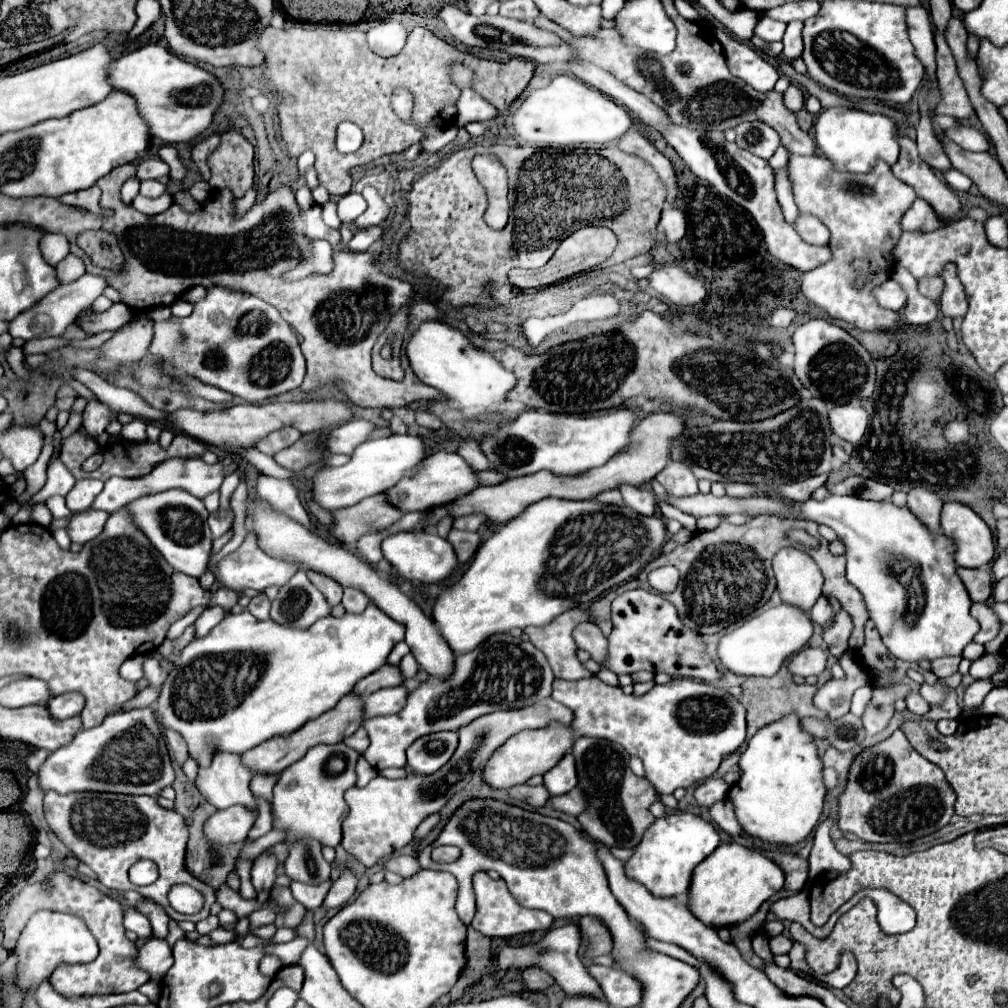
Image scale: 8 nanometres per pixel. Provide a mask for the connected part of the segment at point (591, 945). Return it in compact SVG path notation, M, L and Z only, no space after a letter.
M590 916L580 918L578 928L582 938L586 938L586 952L582 954L582 958L598 958L598 956L610 954L612 950L610 934L596 918L590 918Z

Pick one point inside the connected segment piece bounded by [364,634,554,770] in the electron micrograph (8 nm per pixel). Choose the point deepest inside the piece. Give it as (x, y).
(524, 676)

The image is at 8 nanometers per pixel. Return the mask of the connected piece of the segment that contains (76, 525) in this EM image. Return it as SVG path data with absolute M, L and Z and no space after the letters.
M86 510L80 514L70 516L70 524L66 526L66 532L72 542L76 544L86 544L88 540L94 540L108 518L108 512L102 510Z

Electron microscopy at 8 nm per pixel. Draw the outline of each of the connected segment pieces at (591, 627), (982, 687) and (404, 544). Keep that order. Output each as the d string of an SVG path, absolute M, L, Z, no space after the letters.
M580 622L580 626L574 628L572 636L574 636L578 648L590 652L596 662L604 660L608 640L602 636L602 632L600 632L600 628L596 624L592 624L592 622Z
M976 680L974 684L970 684L966 688L966 694L964 694L964 710L970 710L970 708L978 708L984 700L984 696L992 690L992 682L990 680Z
M398 532L394 536L388 536L382 542L382 552L384 558L398 570L398 574L410 582L438 584L458 568L458 558L452 544L430 532Z

